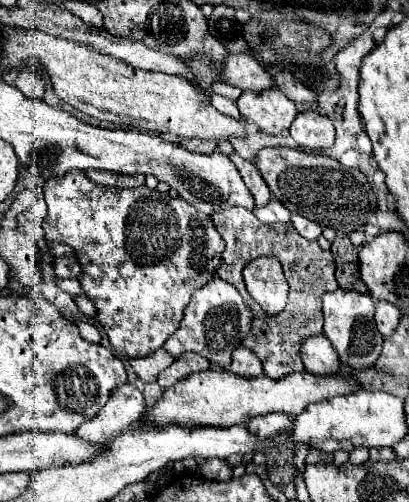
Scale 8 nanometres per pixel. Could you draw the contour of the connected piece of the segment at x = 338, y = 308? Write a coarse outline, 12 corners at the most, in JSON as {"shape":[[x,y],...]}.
{"shape":[[356,290],[322,294],[324,336],[340,362],[374,366],[382,334],[376,300]]}

